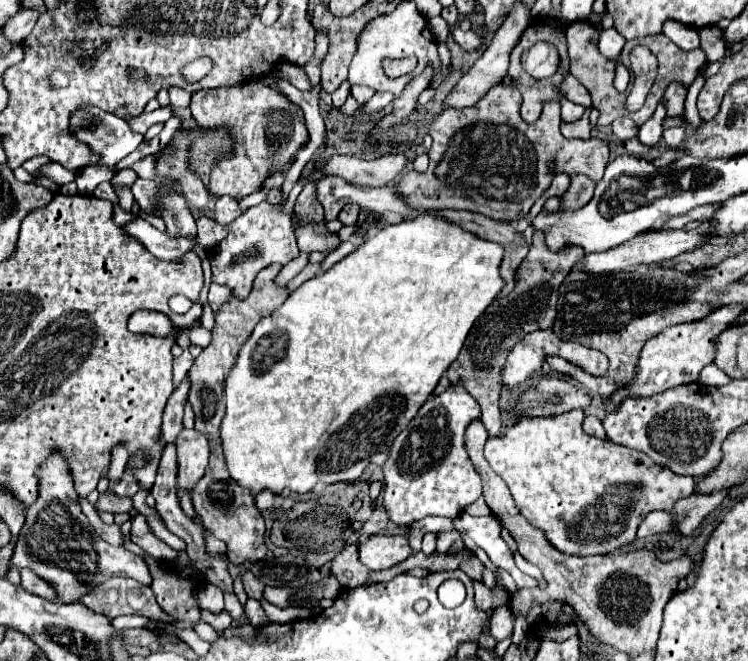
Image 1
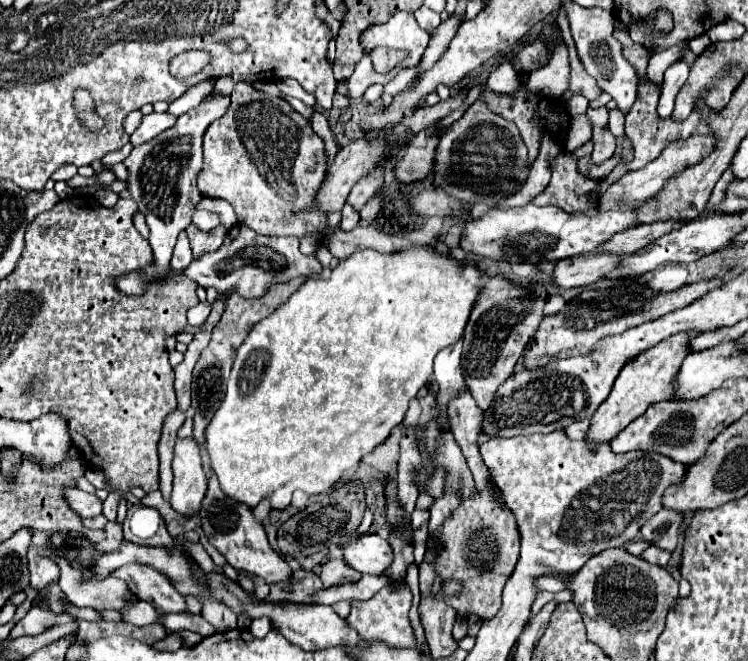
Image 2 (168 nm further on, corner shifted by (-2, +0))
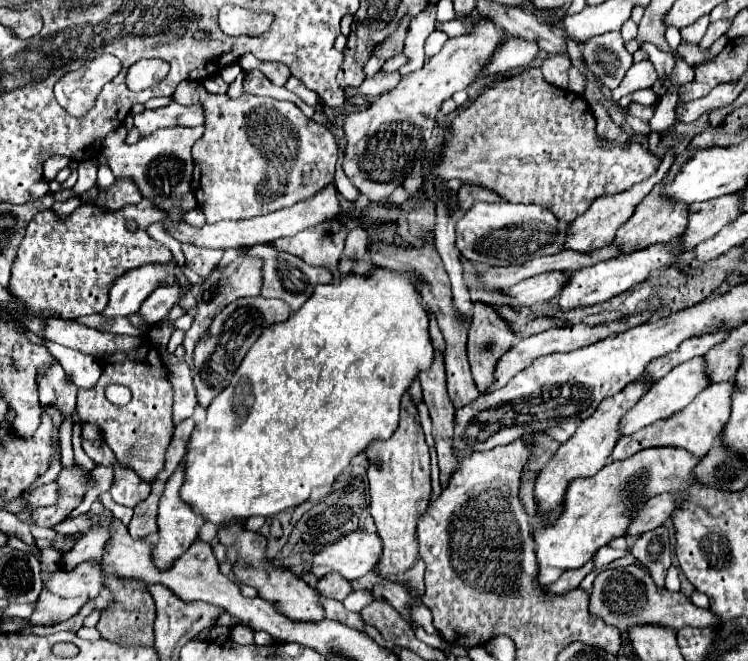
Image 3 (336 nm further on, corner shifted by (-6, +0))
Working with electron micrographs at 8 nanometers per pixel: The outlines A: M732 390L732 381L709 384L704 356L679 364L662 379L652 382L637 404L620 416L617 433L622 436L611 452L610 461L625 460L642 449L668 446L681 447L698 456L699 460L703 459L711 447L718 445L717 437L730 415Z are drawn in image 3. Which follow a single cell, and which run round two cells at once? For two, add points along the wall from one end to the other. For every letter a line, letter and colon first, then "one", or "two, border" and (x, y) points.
A: two, border (709, 385), (704, 387), (682, 409), (643, 426), (632, 434), (622, 436)

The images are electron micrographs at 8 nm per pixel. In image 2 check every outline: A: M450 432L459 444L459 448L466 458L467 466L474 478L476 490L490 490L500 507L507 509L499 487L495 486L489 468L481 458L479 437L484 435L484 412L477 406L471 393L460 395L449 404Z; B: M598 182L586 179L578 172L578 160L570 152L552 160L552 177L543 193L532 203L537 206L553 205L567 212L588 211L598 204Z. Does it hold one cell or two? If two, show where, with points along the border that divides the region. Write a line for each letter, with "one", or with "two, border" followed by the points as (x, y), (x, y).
A: one
B: one

